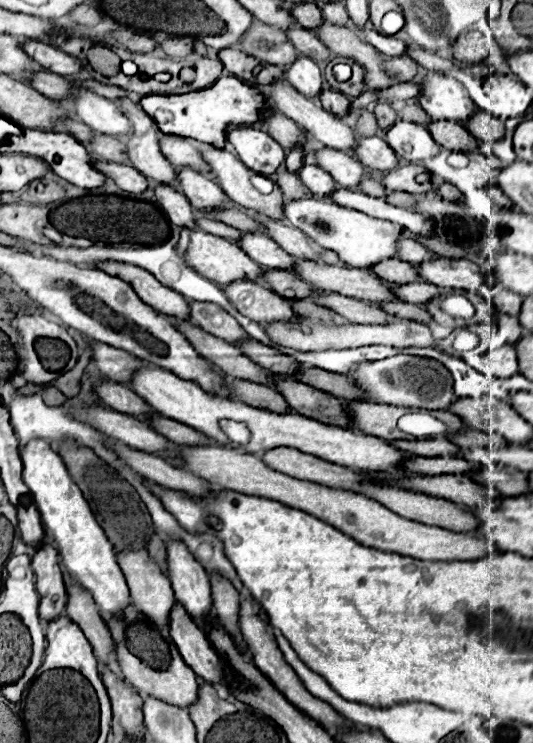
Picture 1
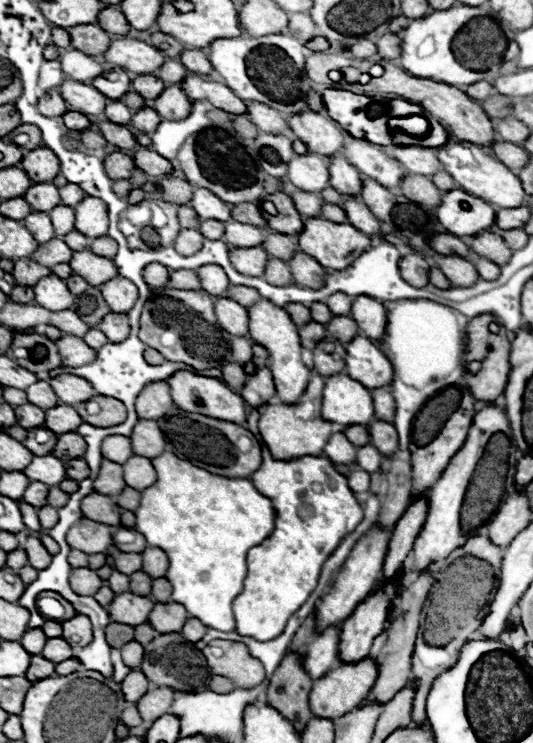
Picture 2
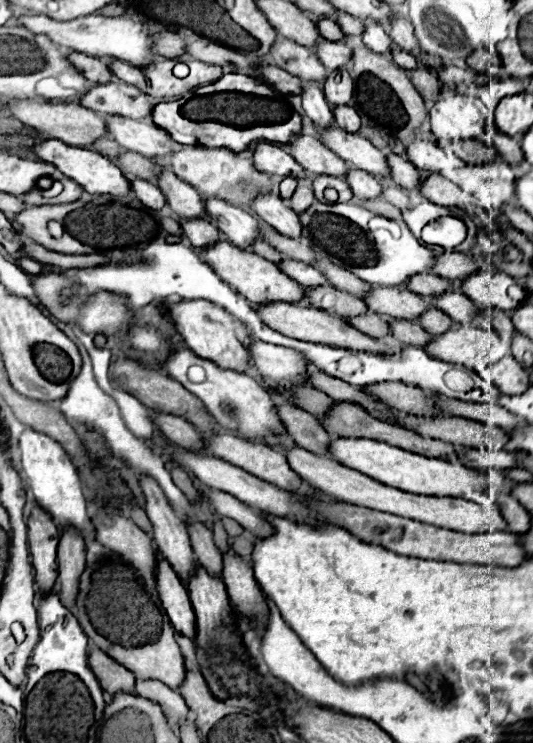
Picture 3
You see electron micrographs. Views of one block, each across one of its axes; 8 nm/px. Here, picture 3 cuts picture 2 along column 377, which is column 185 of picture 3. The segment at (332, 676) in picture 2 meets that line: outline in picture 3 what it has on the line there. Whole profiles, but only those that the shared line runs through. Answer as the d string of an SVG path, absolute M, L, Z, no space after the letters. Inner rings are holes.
M166 622L158 640L152 642L152 644L146 644L142 648L124 648L120 644L112 644L108 642L106 638L94 634L92 630L86 630L88 636L98 644L100 650L104 650L106 654L110 654L110 658L114 658L118 664L126 666L136 678L158 678L160 682L166 682L166 686L170 686L172 690L176 690L182 682L184 682L184 676L186 676L186 666L184 666L184 658L180 654L180 648L176 644L176 638L174 638L174 630L172 626Z

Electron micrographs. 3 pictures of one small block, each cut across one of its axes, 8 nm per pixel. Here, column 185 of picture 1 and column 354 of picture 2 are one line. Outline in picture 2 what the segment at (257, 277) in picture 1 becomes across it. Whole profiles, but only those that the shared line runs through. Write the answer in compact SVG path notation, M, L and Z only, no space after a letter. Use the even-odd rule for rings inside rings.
M306 218L304 230L298 234L300 250L304 250L306 254L312 254L312 258L316 258L316 262L320 262L320 266L332 268L332 270L348 268L362 254L362 250L366 250L370 244L372 244L372 240L366 234L358 232L354 226L336 224L326 218Z

